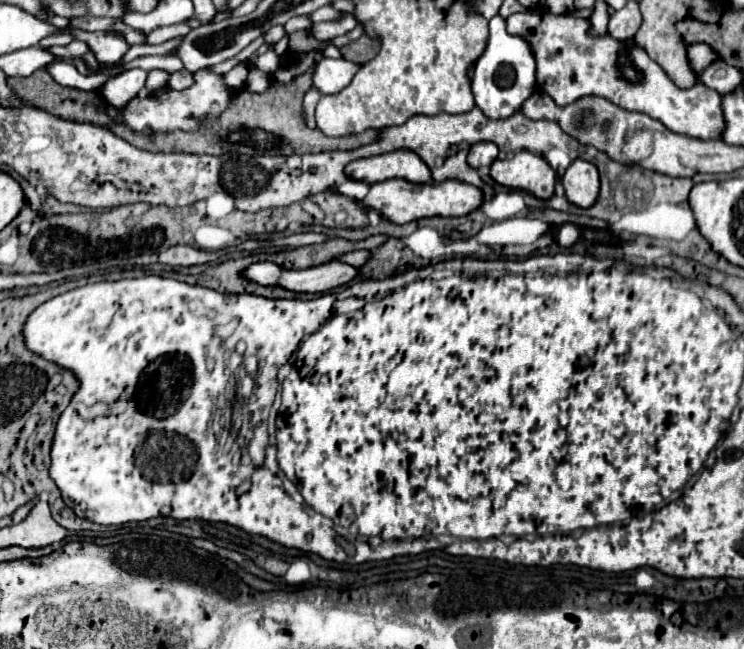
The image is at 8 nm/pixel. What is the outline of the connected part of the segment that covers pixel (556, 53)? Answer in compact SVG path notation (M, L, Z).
M540 8L512 14L506 18L506 30L510 34L522 36L536 56L536 82L538 88L552 96L558 106L568 106L582 96L604 96L610 102L634 110L644 112L650 118L660 120L668 130L680 132L684 136L696 136L700 140L718 140L720 132L724 132L724 112L720 112L722 96L712 92L712 88L704 88L704 84L696 82L692 88L680 90L668 74L648 58L642 48L632 48L630 58L638 70L644 72L640 84L628 84L620 78L616 62L618 50L622 44L612 36L590 36L590 22L584 18L574 18L570 14L556 16L544 12Z

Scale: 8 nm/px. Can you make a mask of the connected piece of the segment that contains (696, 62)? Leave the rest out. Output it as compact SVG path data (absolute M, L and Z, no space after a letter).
M686 44L686 54L688 54L688 62L692 72L704 72L704 68L708 68L708 64L712 64L714 60L718 60L716 50L708 48L708 44Z

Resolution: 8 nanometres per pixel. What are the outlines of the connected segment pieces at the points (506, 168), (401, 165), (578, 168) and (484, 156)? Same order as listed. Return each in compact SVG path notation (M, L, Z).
M516 152L510 158L496 160L490 166L490 176L502 186L514 186L530 192L540 200L548 200L554 194L556 172L550 164L532 152Z
M396 150L390 154L354 160L346 166L346 176L366 184L384 182L390 178L404 178L414 184L426 184L430 180L428 166L410 150Z
M580 158L574 160L568 166L566 174L562 176L562 184L566 190L568 202L580 208L590 208L592 204L596 204L600 194L600 180L594 164Z
M480 142L480 144L474 144L474 146L470 148L468 164L478 170L478 168L482 168L482 166L490 166L496 158L498 158L498 148L496 148L496 144L492 144L492 142Z

